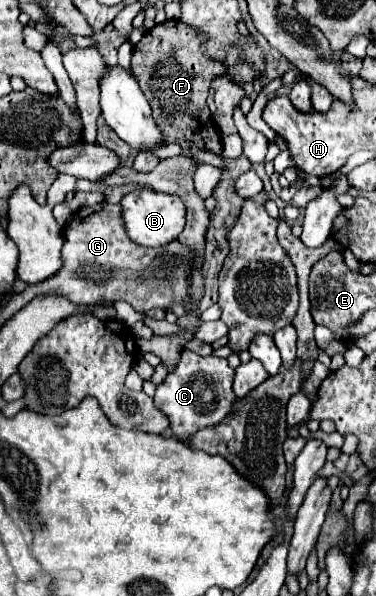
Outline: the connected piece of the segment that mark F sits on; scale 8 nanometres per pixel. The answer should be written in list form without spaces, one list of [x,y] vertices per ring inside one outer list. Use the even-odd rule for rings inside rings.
[[[165,20],[151,28],[133,48],[131,66],[145,98],[151,104],[157,124],[165,130],[165,144],[179,142],[183,148],[181,154],[189,154],[197,164],[195,148],[223,158],[221,136],[215,130],[205,104],[211,82],[221,76],[221,66],[217,66],[217,62],[209,62],[201,54],[201,38],[197,38],[197,32],[189,30],[189,26],[183,26],[179,20]]]

